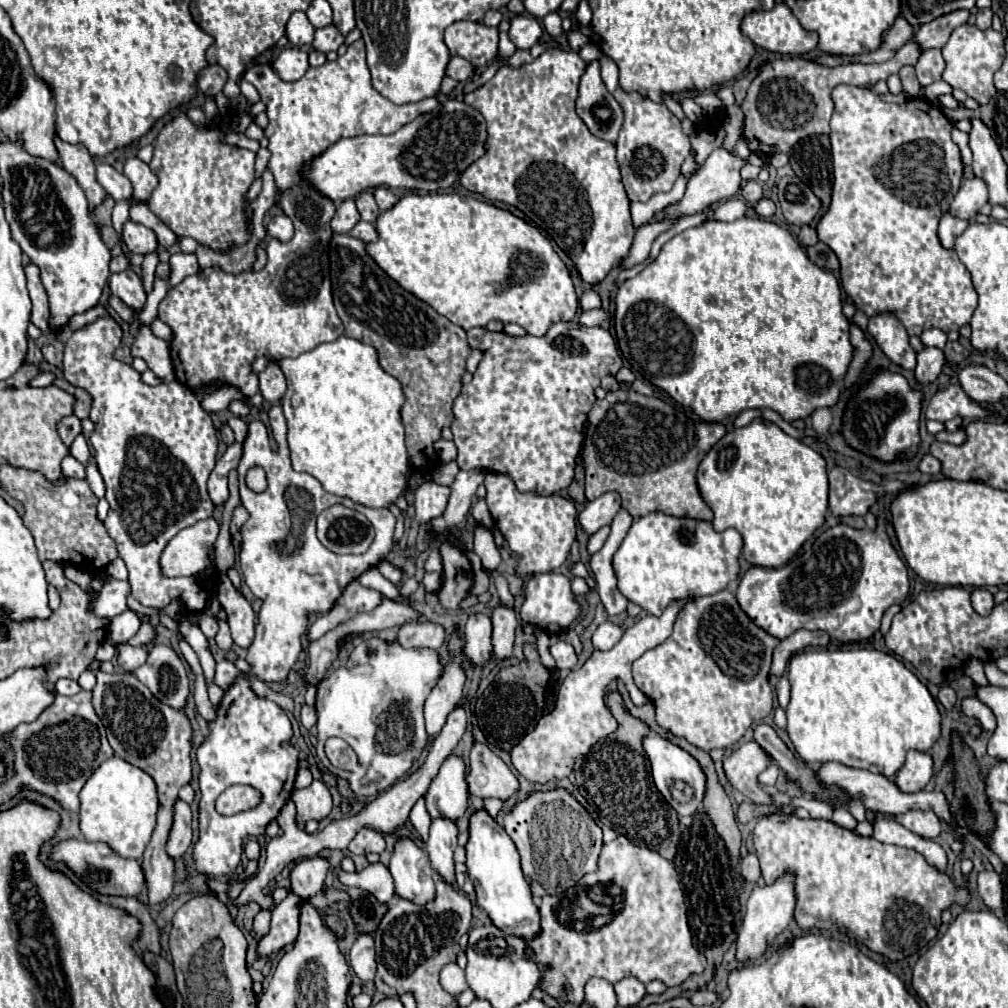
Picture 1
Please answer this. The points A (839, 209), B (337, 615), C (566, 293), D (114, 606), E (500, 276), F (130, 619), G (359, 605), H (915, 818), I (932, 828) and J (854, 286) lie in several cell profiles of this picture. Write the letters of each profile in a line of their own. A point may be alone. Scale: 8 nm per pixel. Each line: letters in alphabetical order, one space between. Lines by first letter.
A J
B G
C E
D
F
H I

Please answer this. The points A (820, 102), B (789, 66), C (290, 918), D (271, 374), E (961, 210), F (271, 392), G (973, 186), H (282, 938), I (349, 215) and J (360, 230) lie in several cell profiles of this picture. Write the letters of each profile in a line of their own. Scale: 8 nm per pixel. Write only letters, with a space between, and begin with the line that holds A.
A B
C H
D F
E G
I
J

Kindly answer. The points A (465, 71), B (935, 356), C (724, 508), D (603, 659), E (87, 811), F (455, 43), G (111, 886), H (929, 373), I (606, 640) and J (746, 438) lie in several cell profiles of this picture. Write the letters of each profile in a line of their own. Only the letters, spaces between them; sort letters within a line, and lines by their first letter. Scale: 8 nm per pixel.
A
B H
C J
D
E
F
G
I

